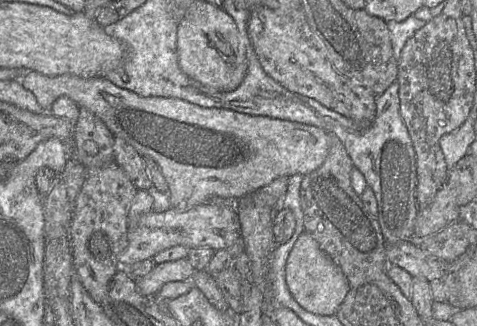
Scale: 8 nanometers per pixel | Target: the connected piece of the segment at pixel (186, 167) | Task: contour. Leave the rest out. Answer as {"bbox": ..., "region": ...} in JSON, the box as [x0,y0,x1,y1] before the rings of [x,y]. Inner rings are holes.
{"bbox":[19,71,329,210],"region":[[[37,71],[23,72],[23,75],[19,79],[25,89],[33,93],[39,106],[48,111],[53,102],[61,97],[66,96],[72,99],[79,107],[87,108],[98,116],[106,125],[106,127],[115,135],[115,137],[123,138],[134,149],[136,149],[145,158],[153,160],[158,167],[164,178],[167,181],[169,187],[169,199],[171,208],[181,210],[190,208],[192,206],[210,201],[212,199],[240,199],[245,197],[259,188],[272,183],[274,180],[280,177],[291,177],[295,174],[307,175],[310,172],[316,170],[325,161],[329,150],[329,137],[328,133],[321,128],[306,125],[299,122],[282,120],[277,118],[271,118],[261,115],[249,115],[240,113],[230,109],[223,108],[206,108],[190,102],[187,102],[178,98],[166,98],[166,97],[144,97],[140,96],[130,90],[123,89],[112,83],[106,77],[93,77],[83,78],[76,75],[58,75],[48,76]]]}

